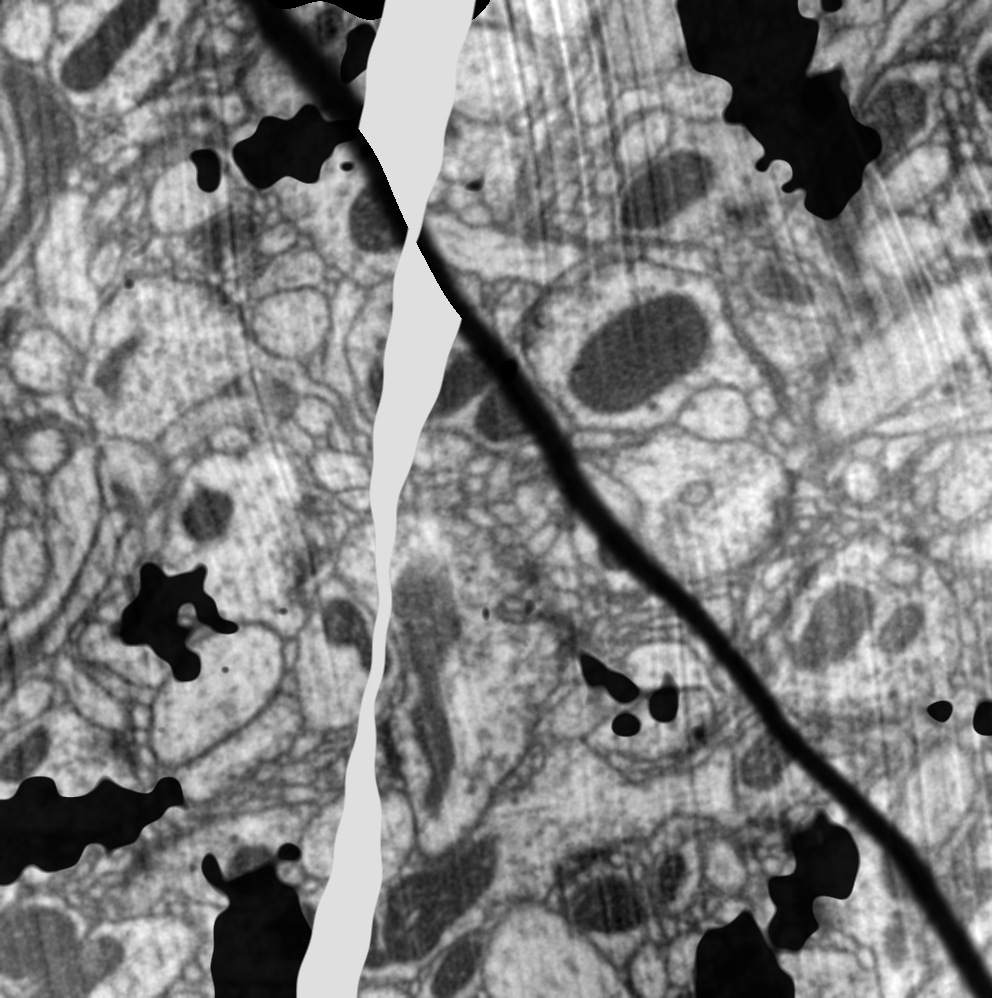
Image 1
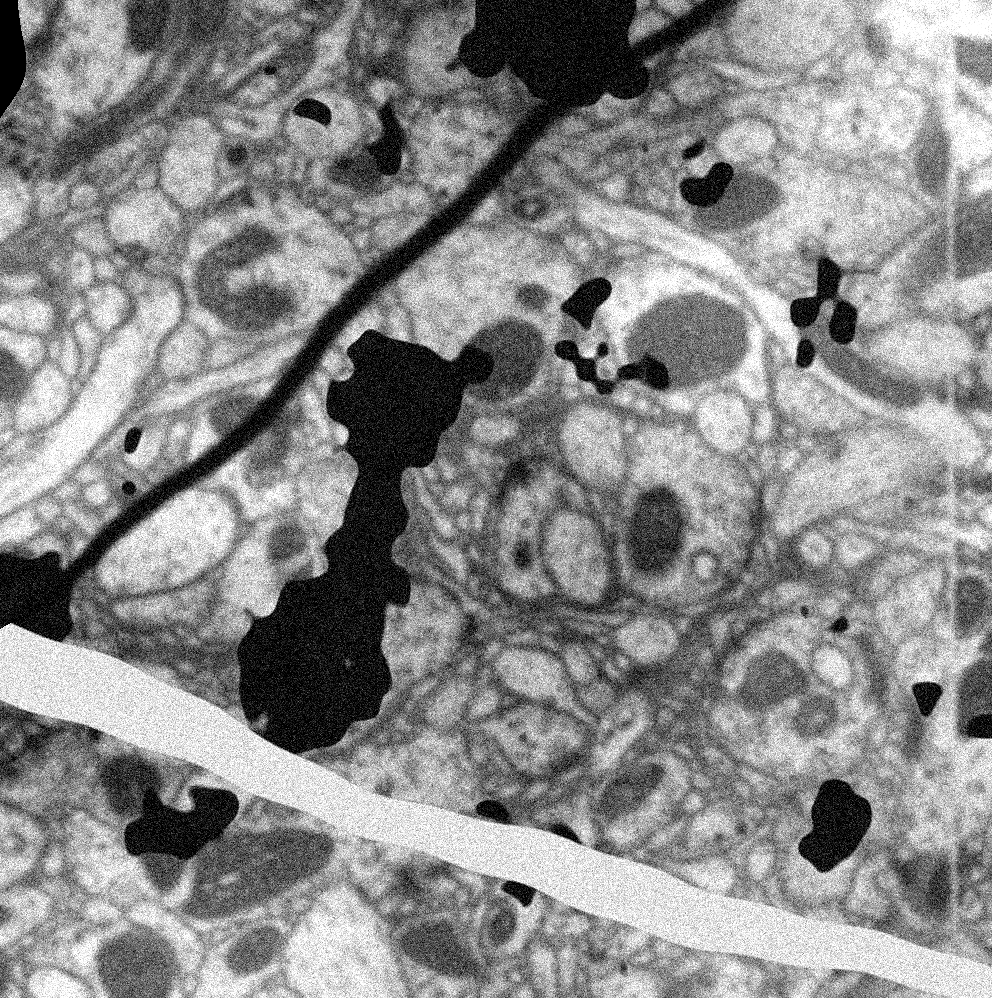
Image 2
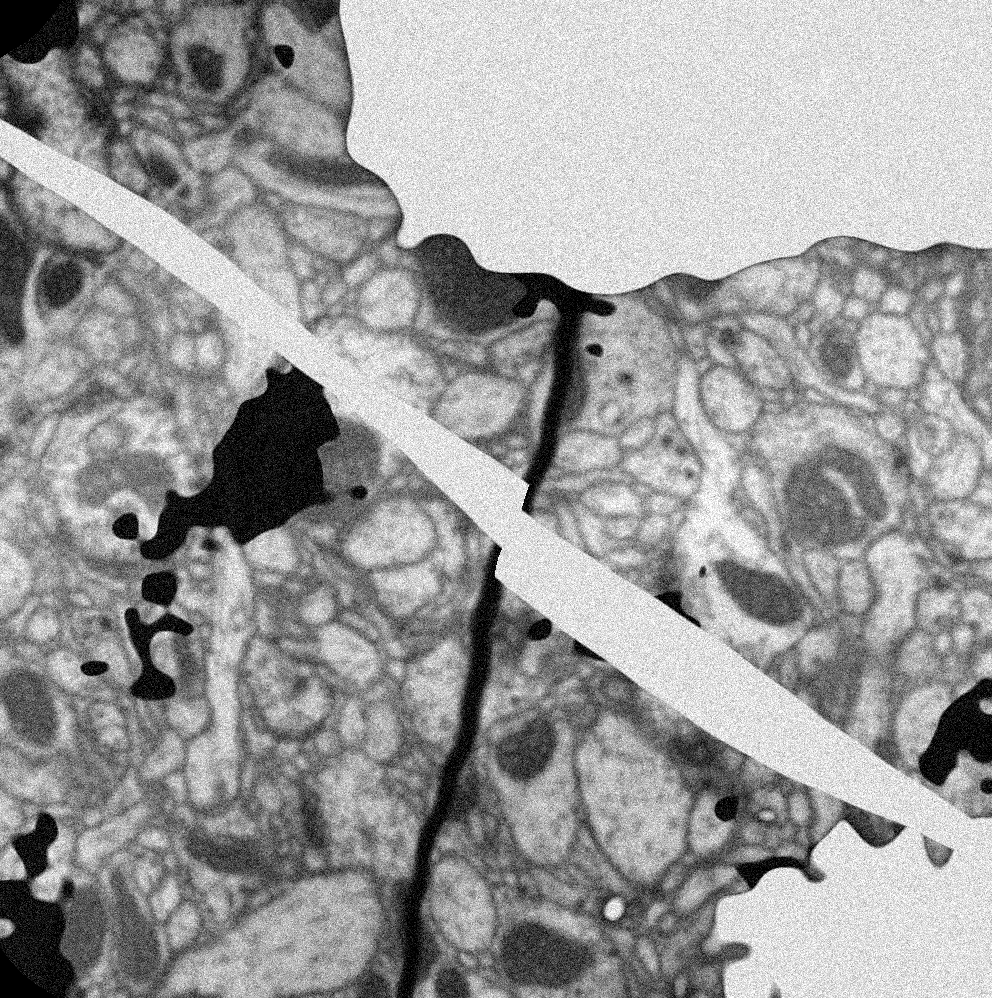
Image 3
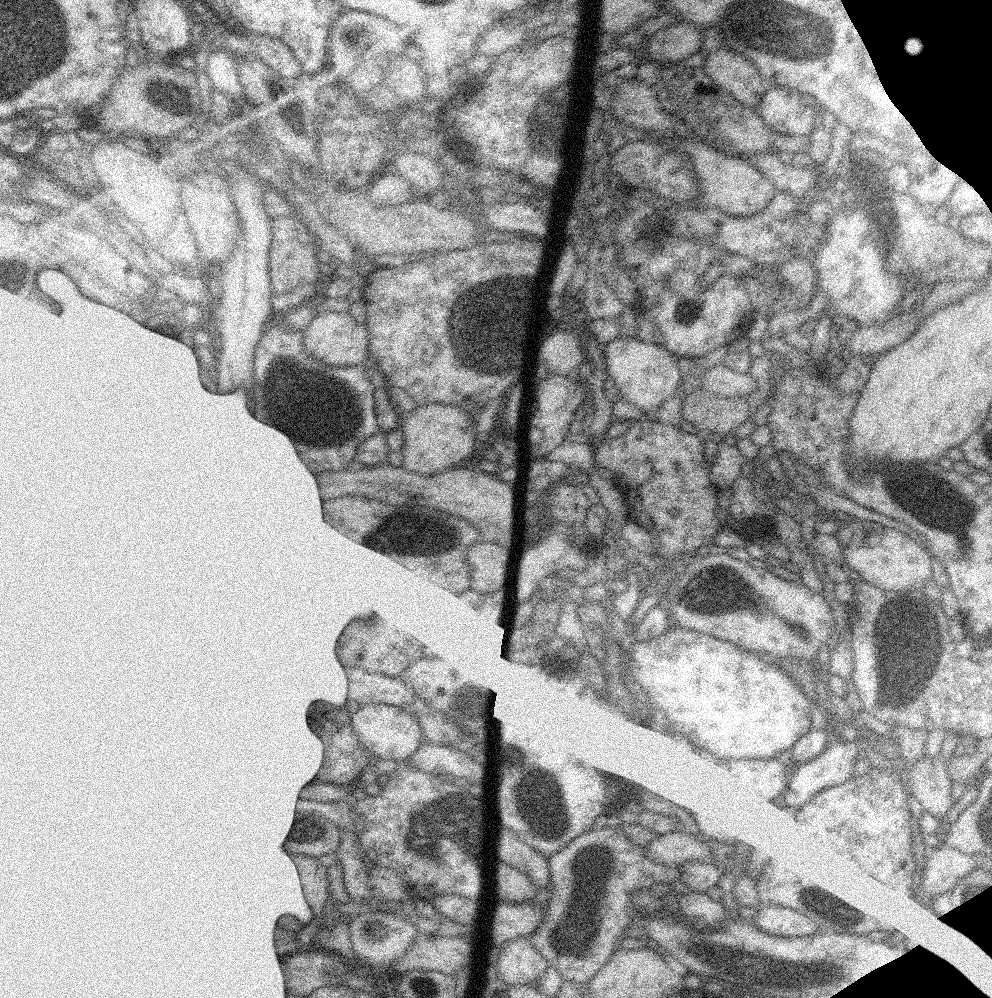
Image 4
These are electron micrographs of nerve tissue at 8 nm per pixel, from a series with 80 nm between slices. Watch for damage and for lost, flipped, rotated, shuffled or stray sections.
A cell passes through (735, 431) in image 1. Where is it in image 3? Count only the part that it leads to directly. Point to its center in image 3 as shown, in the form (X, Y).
(387, 300)

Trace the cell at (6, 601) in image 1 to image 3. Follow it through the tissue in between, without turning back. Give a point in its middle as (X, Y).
(918, 720)

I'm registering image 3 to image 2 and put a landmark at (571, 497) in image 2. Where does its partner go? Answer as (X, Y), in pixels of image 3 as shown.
(421, 502)

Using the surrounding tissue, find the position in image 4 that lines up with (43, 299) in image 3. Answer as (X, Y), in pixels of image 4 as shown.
(379, 19)

